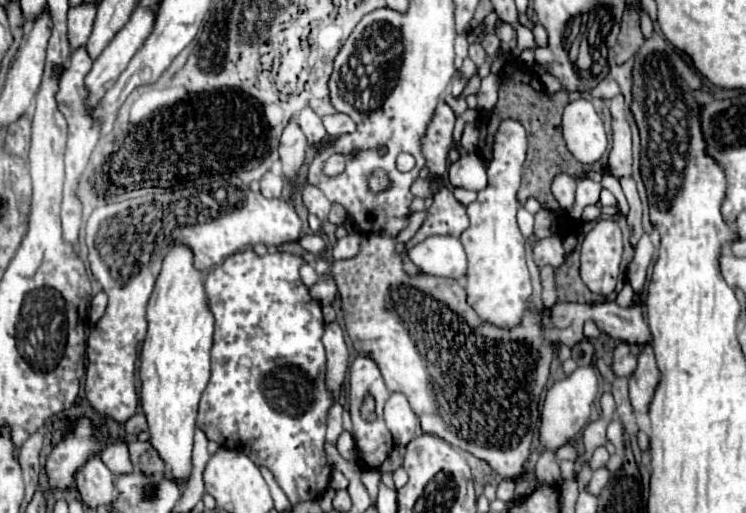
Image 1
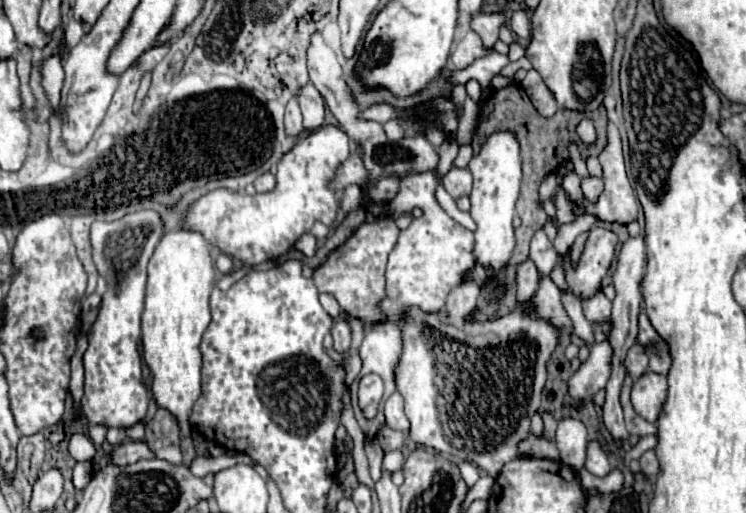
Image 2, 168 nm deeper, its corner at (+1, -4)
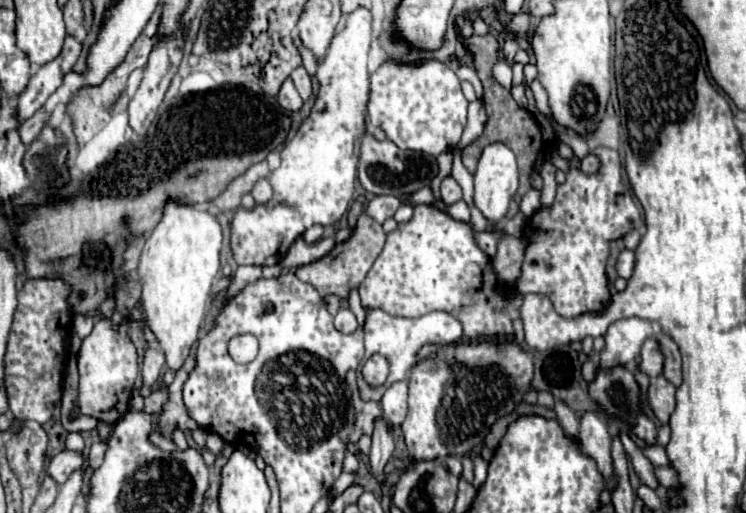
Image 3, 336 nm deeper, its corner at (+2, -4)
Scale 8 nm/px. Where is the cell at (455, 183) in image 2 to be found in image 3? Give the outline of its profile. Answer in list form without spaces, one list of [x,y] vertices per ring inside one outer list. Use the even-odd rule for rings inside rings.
[[[446,176],[442,180],[442,186],[440,186],[440,194],[442,194],[442,202],[446,206],[458,202],[462,198],[462,188],[458,186],[458,182],[452,178],[452,176]]]

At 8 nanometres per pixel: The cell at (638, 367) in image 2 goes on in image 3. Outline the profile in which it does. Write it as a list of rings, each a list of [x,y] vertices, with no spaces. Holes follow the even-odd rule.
[[[648,338],[644,342],[644,346],[642,346],[642,350],[640,350],[640,364],[638,364],[638,368],[644,374],[648,374],[648,376],[658,376],[658,374],[662,374],[662,362],[664,362],[664,358],[662,358],[662,354],[658,350],[656,340]]]

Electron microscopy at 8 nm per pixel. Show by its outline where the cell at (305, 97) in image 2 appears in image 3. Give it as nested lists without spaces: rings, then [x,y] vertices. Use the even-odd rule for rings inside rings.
[[[296,68],[294,72],[292,72],[292,82],[294,82],[294,86],[296,86],[296,90],[300,92],[300,96],[302,96],[302,100],[308,100],[310,96],[312,96],[312,80],[310,80],[310,76],[308,76],[308,72],[304,70],[304,68]]]

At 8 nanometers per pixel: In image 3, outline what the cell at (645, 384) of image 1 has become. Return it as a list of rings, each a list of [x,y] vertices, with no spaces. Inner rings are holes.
[[[656,376],[650,380],[648,394],[646,394],[648,404],[650,404],[650,410],[660,420],[662,426],[670,420],[670,416],[674,412],[674,406],[676,406],[674,390],[676,390],[676,386],[672,386],[664,376]]]

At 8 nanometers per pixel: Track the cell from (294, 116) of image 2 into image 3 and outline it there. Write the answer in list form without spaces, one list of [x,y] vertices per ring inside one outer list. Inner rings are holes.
[[[286,80],[278,92],[278,102],[286,112],[298,112],[302,108],[302,98],[296,92],[292,80]]]

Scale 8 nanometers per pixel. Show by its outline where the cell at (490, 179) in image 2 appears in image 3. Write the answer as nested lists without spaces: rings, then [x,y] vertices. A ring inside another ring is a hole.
[[[492,142],[484,148],[480,160],[478,160],[478,170],[474,174],[474,206],[484,214],[490,226],[496,226],[506,218],[508,206],[518,190],[518,166],[516,166],[516,156],[514,152],[502,144],[502,142]]]

